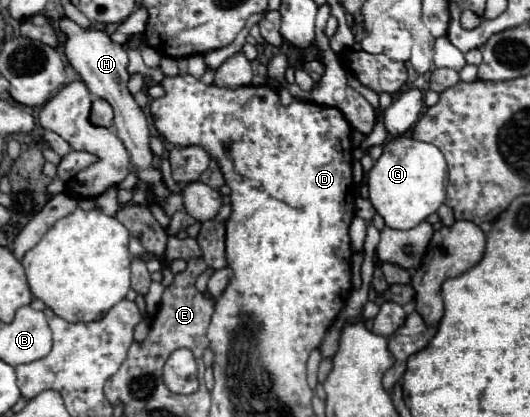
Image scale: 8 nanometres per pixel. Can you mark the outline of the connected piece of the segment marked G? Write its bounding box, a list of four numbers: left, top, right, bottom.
[367,137,447,229]

